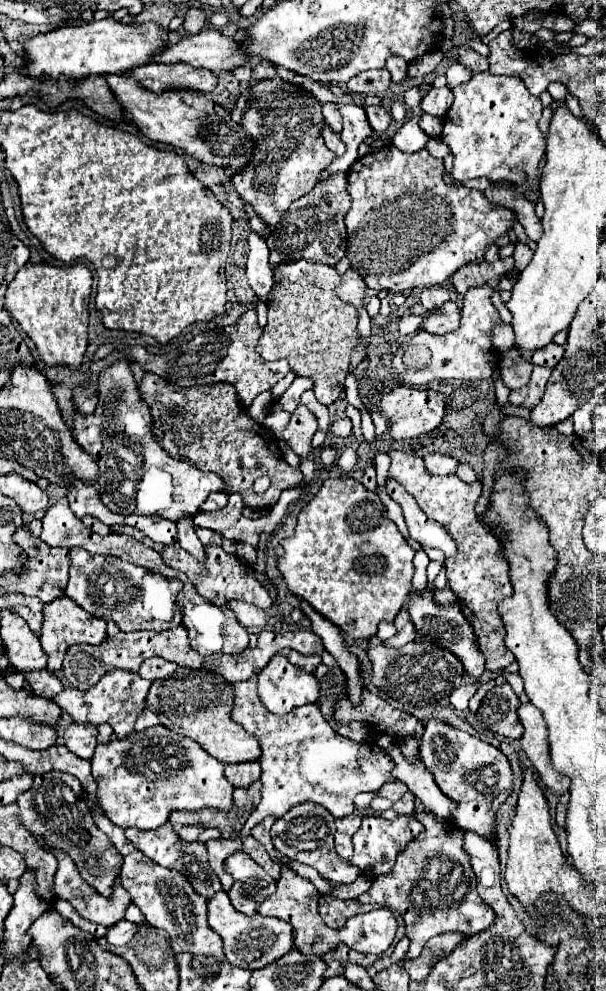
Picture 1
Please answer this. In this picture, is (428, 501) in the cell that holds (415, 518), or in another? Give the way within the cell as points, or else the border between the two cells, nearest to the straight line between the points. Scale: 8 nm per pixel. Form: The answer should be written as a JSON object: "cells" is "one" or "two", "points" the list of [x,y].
{"cells":"two","points":[[395,480],[415,499],[421,511],[426,513],[429,519],[441,523],[451,537]]}

